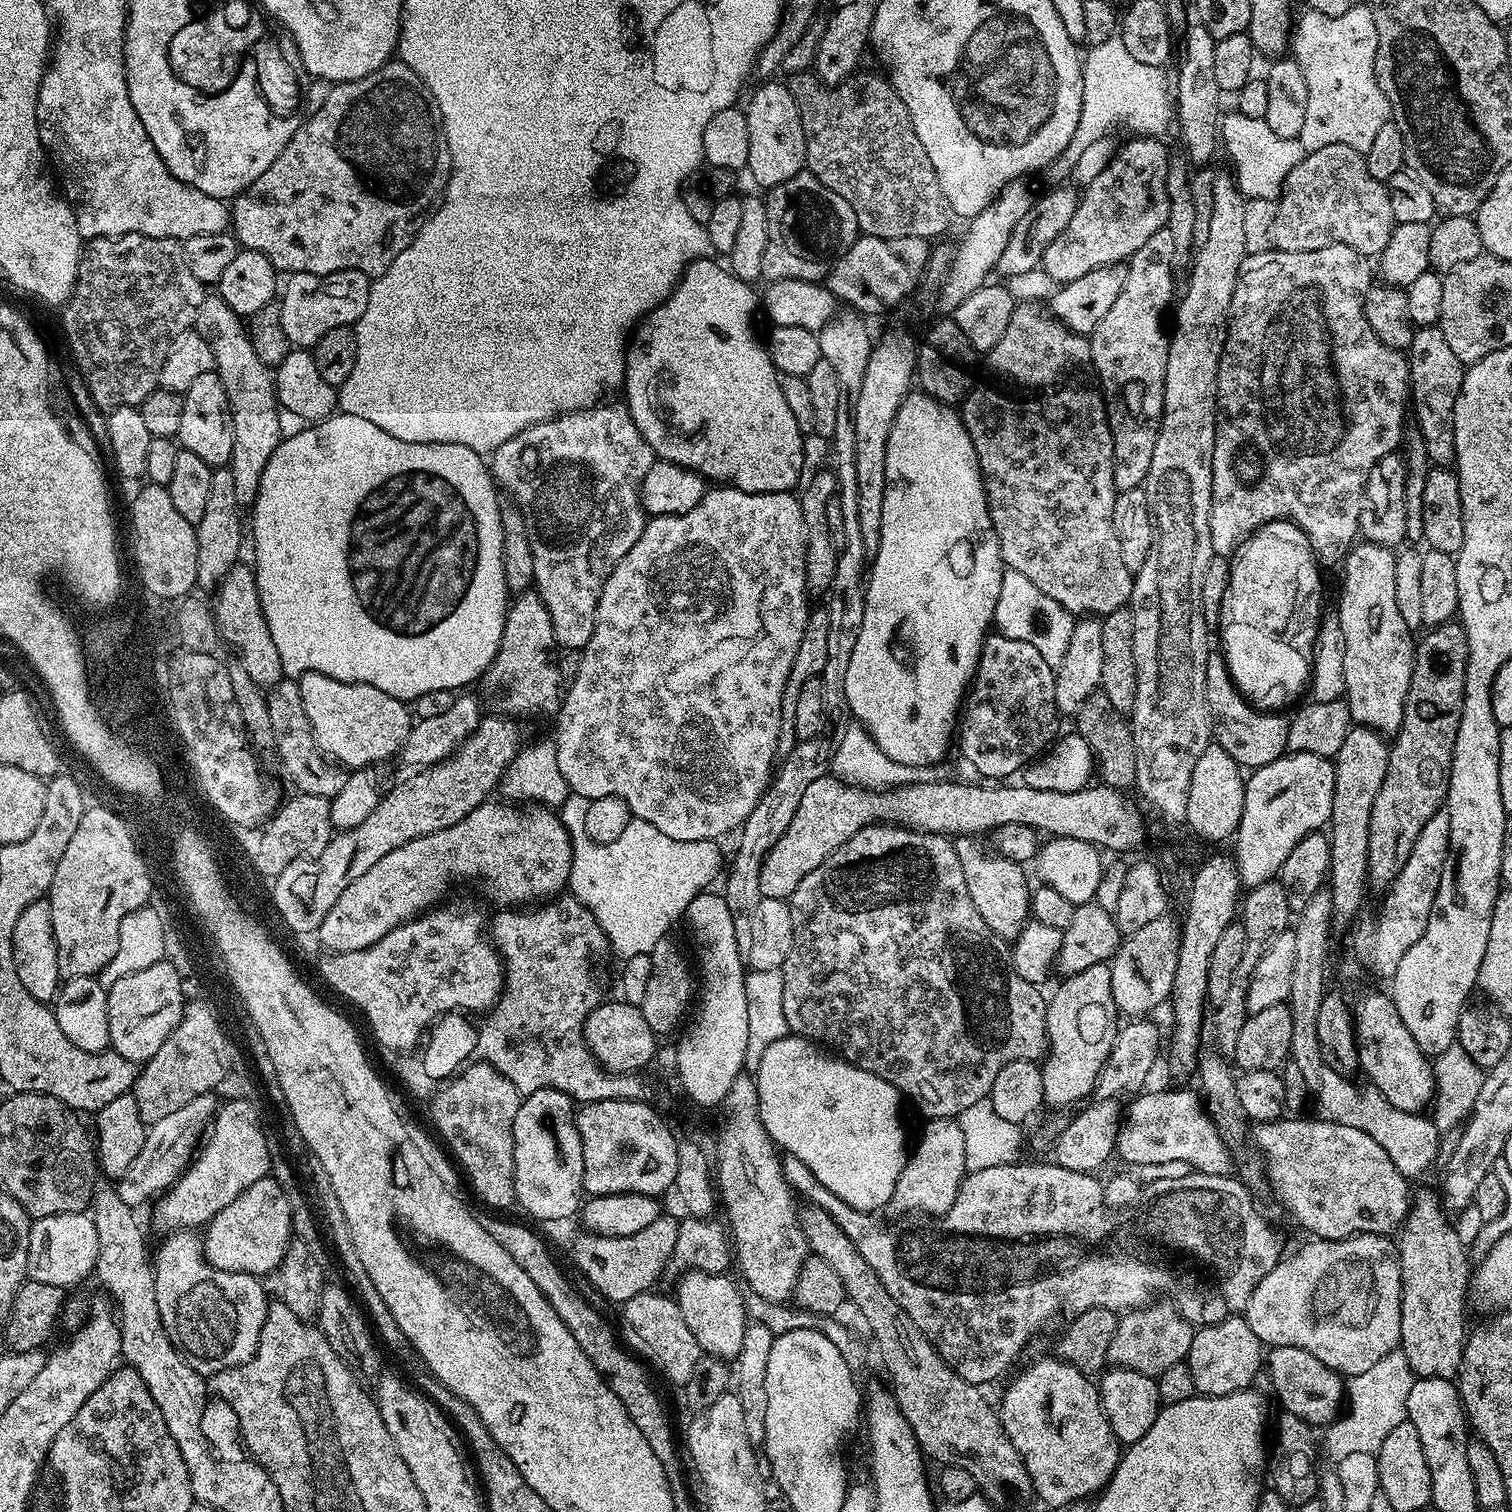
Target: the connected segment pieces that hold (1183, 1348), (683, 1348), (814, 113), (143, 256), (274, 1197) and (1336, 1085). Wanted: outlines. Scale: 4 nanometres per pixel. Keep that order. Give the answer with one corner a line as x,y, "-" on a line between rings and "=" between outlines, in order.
1171,1302
1153,1303
1151,1306
1125,1311
1116,1321
1116,1333
1110,1342
1108,1364
1117,1368
1129,1368
1153,1378
1162,1370
1181,1363
1187,1357
1192,1341
1193,1325
=
656,1291
634,1294
634,1298
625,1300
619,1309
618,1328
622,1333
623,1343
637,1357
643,1358
649,1365
652,1363
670,1383
683,1386
690,1382
690,1374
694,1374
694,1366
698,1366
702,1355
698,1338
690,1334
690,1326
686,1326
686,1318
682,1318
682,1310
675,1299
=
796,74
791,77
790,87
802,118
802,130
806,138
806,168
834,194
846,198
856,215
856,227
865,236
894,238
922,238
931,241
940,236
954,221
950,198
938,182
938,174
926,154
926,146
918,142
914,122
898,98
891,83
883,75
872,76
861,84
845,82
825,86
812,74
=
131,232
125,236
100,236
83,245
76,285
62,308
64,336
80,367
79,375
100,410
139,406
158,387
166,354
170,354
178,337
195,325
205,295
206,285
198,282
190,274
190,266
186,266
181,241
=
266,1175
258,1182
254,1182
254,1186
242,1190
242,1194
238,1194
238,1198
234,1198
234,1202
230,1202
230,1206
218,1210
218,1214
214,1214
214,1218
208,1221
203,1232
202,1255
210,1266
214,1266
218,1270
250,1274
257,1278
264,1278
267,1272
275,1273
279,1269
282,1258
286,1254
286,1246
294,1236
289,1203
286,1202
286,1196
282,1192
281,1186
278,1186
278,1182
272,1179
271,1175
=
1327,1066
1319,1072
1316,1095
1323,1110
1321,1113
1340,1125
1352,1126
1369,1134
1382,1146
1399,1172
1409,1180
1414,1180
1416,1176
1424,1173
1435,1160
1438,1154
1438,1140
1442,1138
1436,1124
1423,1113
1398,1110
1390,1105
1377,1087
1368,1084
1364,1086
1364,1092
1360,1092
1349,1080
1343,1073

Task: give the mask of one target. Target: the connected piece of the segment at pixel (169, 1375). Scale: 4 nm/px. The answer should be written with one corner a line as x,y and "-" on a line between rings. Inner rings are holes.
108,1182
97,1183
96,1188
92,1192
92,1203
90,1205
90,1215
94,1222
94,1230
98,1230
98,1262
94,1273
95,1279
100,1279
100,1284
109,1292
111,1303
114,1305
115,1311
118,1313
118,1323
120,1326
120,1354
123,1363
140,1375
142,1382
146,1382
146,1390
150,1390
150,1398
154,1398
154,1402
158,1406
158,1410
162,1410
162,1418
166,1418
166,1426
170,1430
170,1434
178,1442
178,1450
182,1454
182,1458
186,1464
200,1464
200,1456
204,1456
204,1452
196,1452
196,1436
180,1436
180,1432
196,1432
196,1420
202,1420
203,1408
210,1396
210,1389
206,1383
205,1377
190,1367
188,1361
181,1356
179,1350
172,1345
170,1338
166,1334
166,1326
162,1326
162,1314
158,1314
158,1294
154,1294
154,1278
152,1277
154,1268
150,1263
150,1256
146,1254
144,1246
144,1232
140,1229
140,1220
137,1213
130,1206
126,1206
126,1202
122,1202
122,1198
118,1198
115,1187

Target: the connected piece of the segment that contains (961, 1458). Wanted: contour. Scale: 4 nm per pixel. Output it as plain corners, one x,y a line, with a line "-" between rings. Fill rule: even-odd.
804,1206
799,1209
798,1219
808,1251
822,1258
838,1274
844,1287
849,1305
860,1311
862,1319
868,1323
880,1360
888,1371
890,1391
898,1402
914,1438
920,1443
920,1450
929,1461
937,1460
937,1465
953,1464
974,1478
979,1495
991,1504
1003,1506
1007,1500
1019,1496
1033,1495
1032,1479
1006,1430
1002,1426
997,1409
988,1405
981,1389
968,1384
937,1353
936,1348
914,1326
910,1314
894,1302
894,1297
882,1286
878,1274
870,1270
870,1262
858,1254
854,1242
842,1234
838,1222
826,1214
826,1210

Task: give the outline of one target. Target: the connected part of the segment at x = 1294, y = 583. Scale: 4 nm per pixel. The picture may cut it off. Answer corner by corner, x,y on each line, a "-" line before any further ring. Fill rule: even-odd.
1275,520
1269,524
1265,524
1263,528
1257,528
1252,535
1247,536
1239,546
1232,551
1230,557
1230,582
1226,586
1226,594
1230,596
1230,614
1288,614
1288,628
1292,632
1292,624
1304,624
1304,620
1312,620
1312,616
1322,615
1322,606
1320,606
1320,572
1321,565
1312,554
1312,547
1306,538
1306,534
1297,524
1291,520

